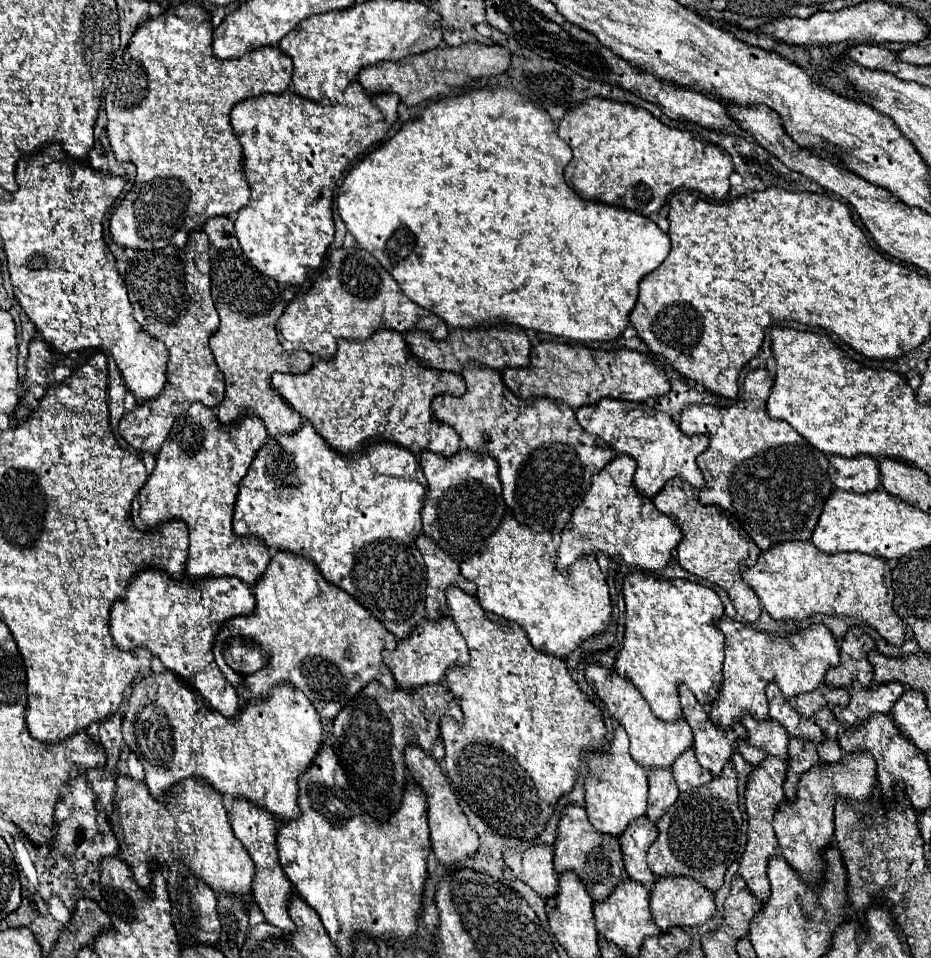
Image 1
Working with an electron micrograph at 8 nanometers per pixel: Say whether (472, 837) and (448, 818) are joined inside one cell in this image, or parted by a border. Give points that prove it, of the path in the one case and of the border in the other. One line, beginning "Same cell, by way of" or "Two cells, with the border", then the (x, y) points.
Same cell, by way of (466, 841)

